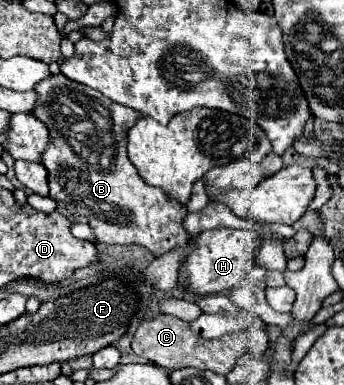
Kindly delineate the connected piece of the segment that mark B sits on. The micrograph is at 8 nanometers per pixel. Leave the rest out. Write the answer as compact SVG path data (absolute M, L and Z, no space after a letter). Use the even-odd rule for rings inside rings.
M51 75L35 85L37 93L37 105L31 111L45 127L49 129L49 145L41 153L41 163L47 169L49 177L49 197L55 201L63 201L69 205L75 205L75 211L87 217L91 229L95 231L97 243L121 243L121 245L143 245L149 249L155 257L161 257L173 249L185 247L189 243L189 235L183 227L183 219L187 215L187 207L179 203L177 199L171 199L165 191L149 187L139 175L133 163L127 157L127 131L137 123L141 117L137 111L123 107L119 103L113 103L105 99L101 93L97 93L91 87L85 87L81 83L75 83L67 79L65 75ZM57 91L83 91L85 95L99 101L103 107L109 109L111 121L113 121L113 157L109 161L101 159L83 159L73 151L73 147L67 143L67 139L55 129L55 117L49 113L49 103L57 99Z

